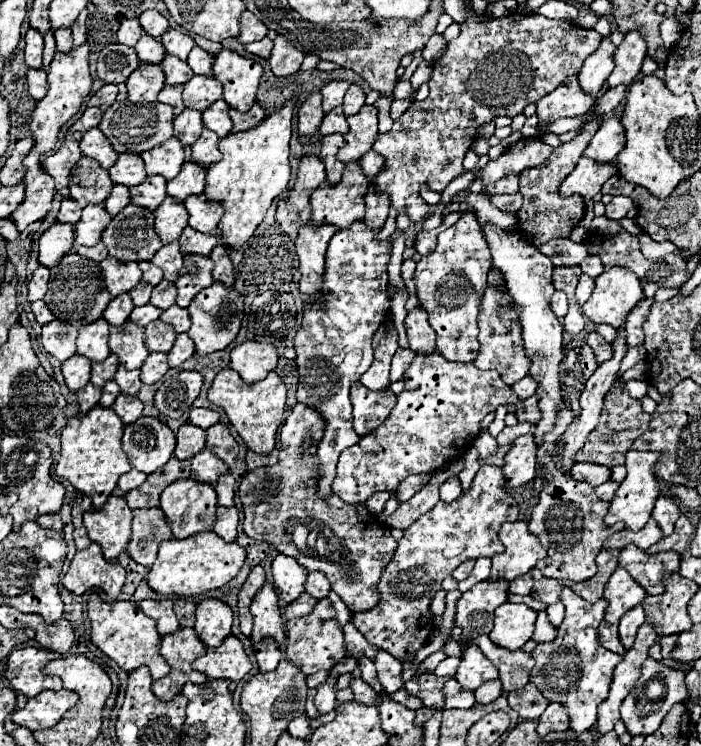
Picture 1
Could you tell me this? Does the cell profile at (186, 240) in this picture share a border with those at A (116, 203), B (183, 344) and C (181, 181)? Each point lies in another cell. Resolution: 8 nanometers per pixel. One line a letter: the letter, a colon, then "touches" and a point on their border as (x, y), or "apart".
A: apart
B: apart
C: apart

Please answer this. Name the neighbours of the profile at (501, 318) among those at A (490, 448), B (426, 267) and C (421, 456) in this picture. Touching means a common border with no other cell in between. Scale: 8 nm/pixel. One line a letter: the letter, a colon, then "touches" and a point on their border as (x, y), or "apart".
A: apart
B: touches (478, 315)
C: touches (493, 370)

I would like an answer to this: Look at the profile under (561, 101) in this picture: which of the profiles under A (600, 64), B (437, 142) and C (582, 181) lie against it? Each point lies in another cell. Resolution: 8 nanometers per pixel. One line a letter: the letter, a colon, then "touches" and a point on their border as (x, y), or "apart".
A: touches (582, 89)
B: touches (556, 86)
C: apart

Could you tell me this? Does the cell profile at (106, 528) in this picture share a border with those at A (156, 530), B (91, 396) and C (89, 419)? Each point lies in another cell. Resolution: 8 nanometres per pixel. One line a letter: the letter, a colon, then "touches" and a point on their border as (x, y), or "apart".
A: touches (131, 529)
B: apart
C: touches (104, 504)

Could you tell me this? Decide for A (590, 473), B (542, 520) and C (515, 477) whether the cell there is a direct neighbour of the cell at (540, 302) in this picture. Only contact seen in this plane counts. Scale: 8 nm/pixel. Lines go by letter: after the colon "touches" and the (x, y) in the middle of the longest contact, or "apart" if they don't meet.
A: apart
B: touches (554, 424)
C: touches (534, 439)

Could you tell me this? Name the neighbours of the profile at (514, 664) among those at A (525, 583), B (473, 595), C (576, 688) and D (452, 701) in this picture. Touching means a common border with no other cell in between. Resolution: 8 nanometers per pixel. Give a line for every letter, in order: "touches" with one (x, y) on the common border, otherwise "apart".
A: apart
B: touches (479, 636)
C: touches (532, 666)
D: apart

